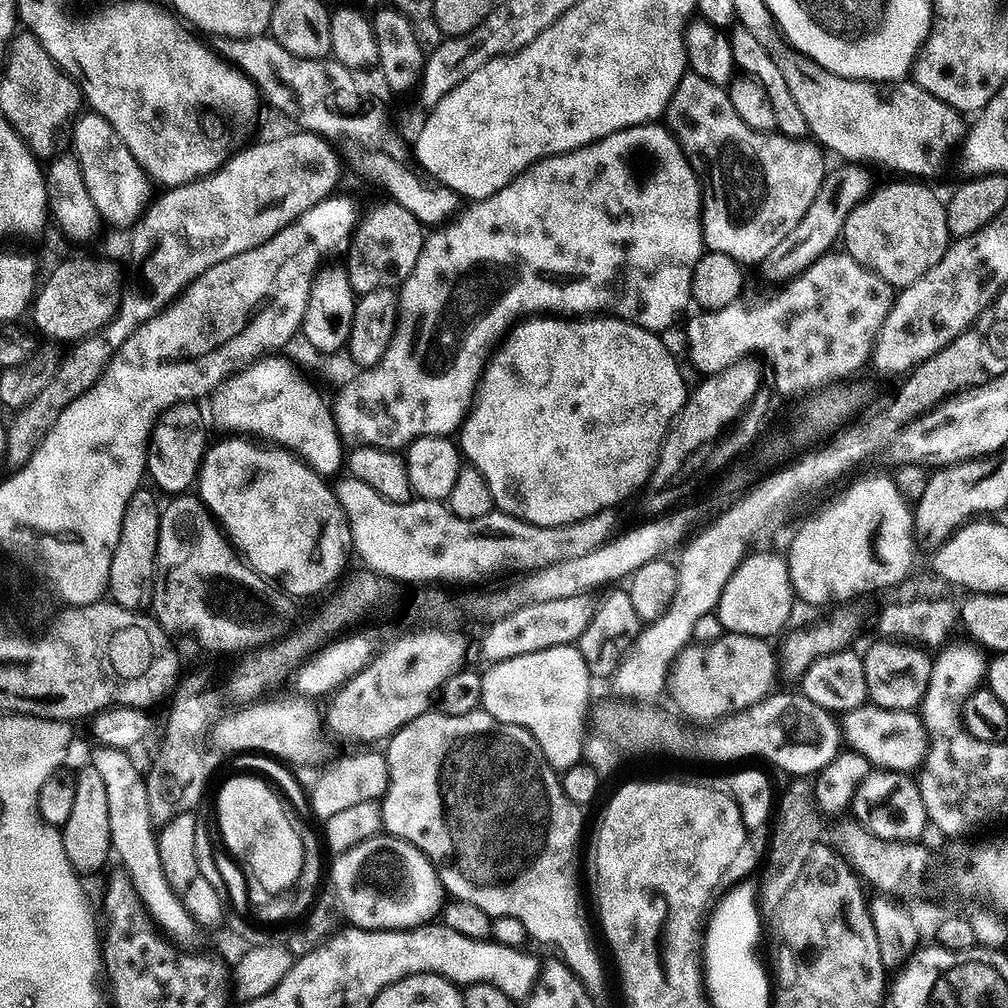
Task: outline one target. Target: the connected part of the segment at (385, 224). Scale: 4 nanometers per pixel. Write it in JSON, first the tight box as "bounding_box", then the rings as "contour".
{"bounding_box":[346,202,426,296],"contour":[[[395,202],[388,204],[370,213],[365,220],[363,217],[346,254],[350,286],[360,296],[370,294],[370,290],[399,289],[414,270],[414,262],[418,262],[418,254],[426,239],[425,225],[419,224],[410,210]]]}

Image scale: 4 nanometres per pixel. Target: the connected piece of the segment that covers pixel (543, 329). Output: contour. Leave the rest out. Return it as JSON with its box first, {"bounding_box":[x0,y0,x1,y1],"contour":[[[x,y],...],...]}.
{"bounding_box":[458,314,690,528],"contour":[[[532,314],[521,319],[499,341],[500,349],[497,352],[495,349],[488,356],[474,393],[474,403],[458,429],[458,447],[463,459],[471,467],[478,469],[482,478],[486,478],[492,503],[499,511],[517,516],[519,520],[531,524],[541,524],[544,528],[569,524],[578,522],[590,514],[598,514],[598,510],[620,506],[627,496],[634,495],[648,479],[653,479],[664,439],[668,437],[672,421],[684,409],[684,401],[688,399],[690,391],[689,385],[684,385],[684,376],[680,373],[671,350],[660,339],[657,333],[611,314],[584,314],[579,318],[565,318],[560,314]]]}

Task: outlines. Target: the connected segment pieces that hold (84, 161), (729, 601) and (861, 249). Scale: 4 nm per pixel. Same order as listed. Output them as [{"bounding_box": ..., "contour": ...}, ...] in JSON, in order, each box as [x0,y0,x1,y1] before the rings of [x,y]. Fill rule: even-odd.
[{"bounding_box":[71,110,150,226],"contour":[[[88,110],[77,115],[71,125],[71,132],[73,148],[71,151],[82,166],[82,178],[85,182],[104,180],[104,184],[108,184],[106,188],[114,188],[120,196],[128,194],[126,212],[124,212],[124,226],[132,226],[139,220],[150,200],[150,195],[148,196],[148,184],[150,185],[148,173],[140,167],[134,154],[130,154],[130,150],[124,145],[122,138],[118,138],[114,126],[110,126],[110,122],[106,122],[106,118],[102,118],[96,112]]]},{"bounding_box":[715,552,794,638],"contour":[[[755,552],[744,557],[744,561],[734,570],[730,582],[726,582],[715,613],[725,633],[772,638],[775,632],[785,631],[784,623],[792,616],[794,593],[788,561],[781,553],[779,556],[776,552]]]},{"bounding_box":[842,182,950,290],"contour":[[[904,182],[908,184],[884,184],[881,188],[873,187],[863,199],[860,199],[844,219],[842,248],[853,256],[863,268],[881,276],[893,289],[901,290],[918,281],[934,267],[947,250],[950,237],[946,222],[946,204],[939,200],[924,182]]]}]

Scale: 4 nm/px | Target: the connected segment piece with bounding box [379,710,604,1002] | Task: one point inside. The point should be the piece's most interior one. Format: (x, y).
(475, 795)

